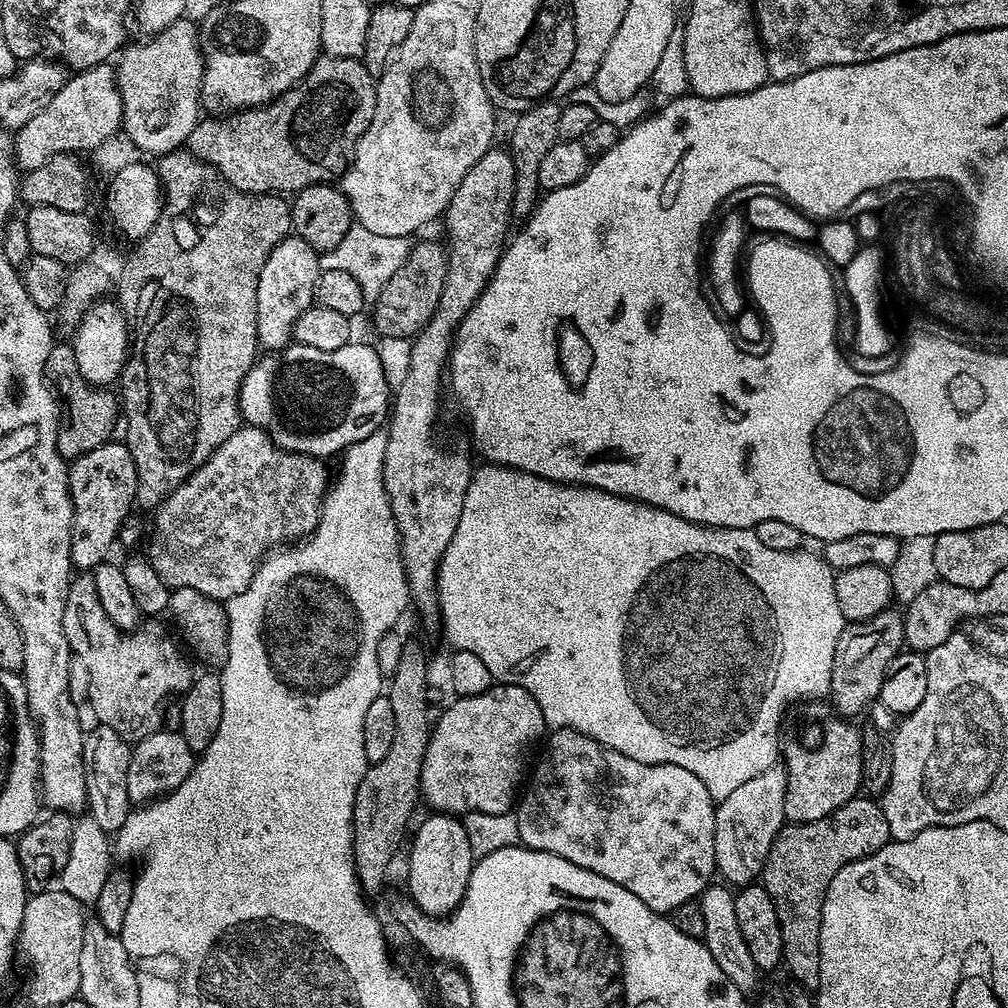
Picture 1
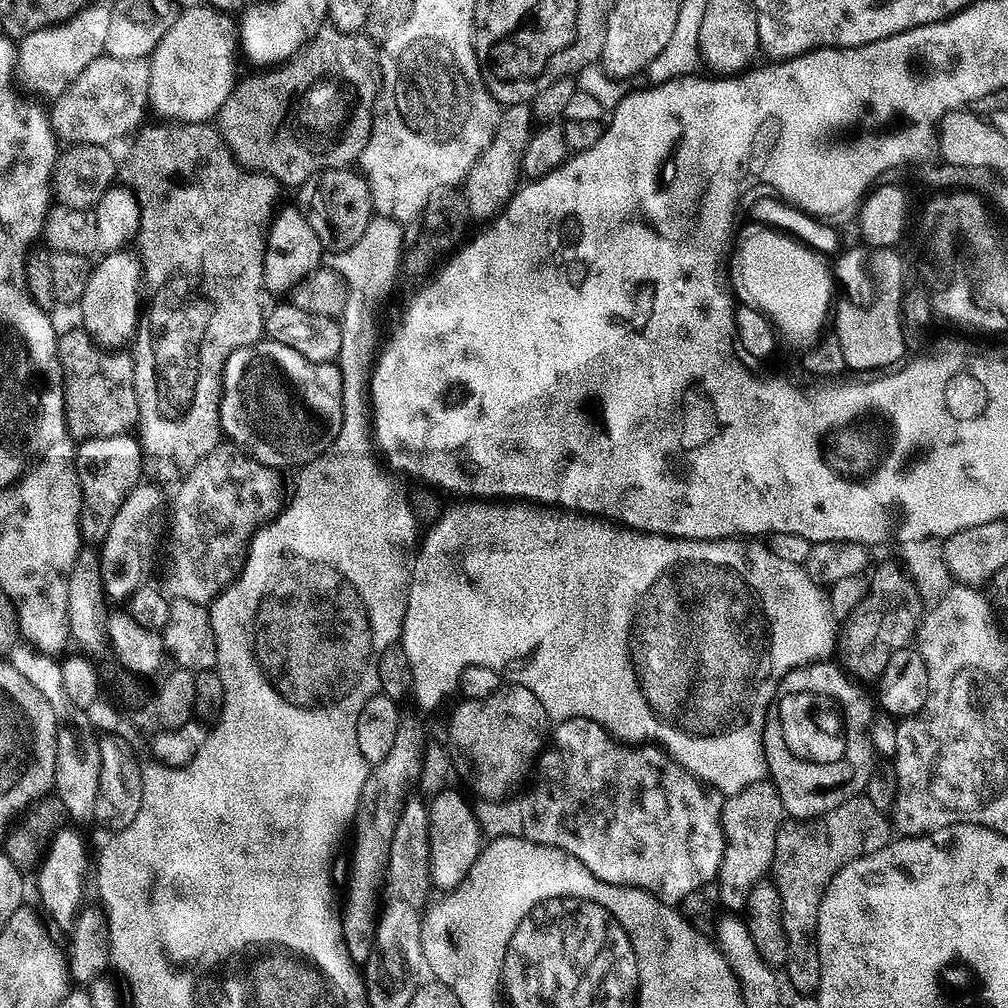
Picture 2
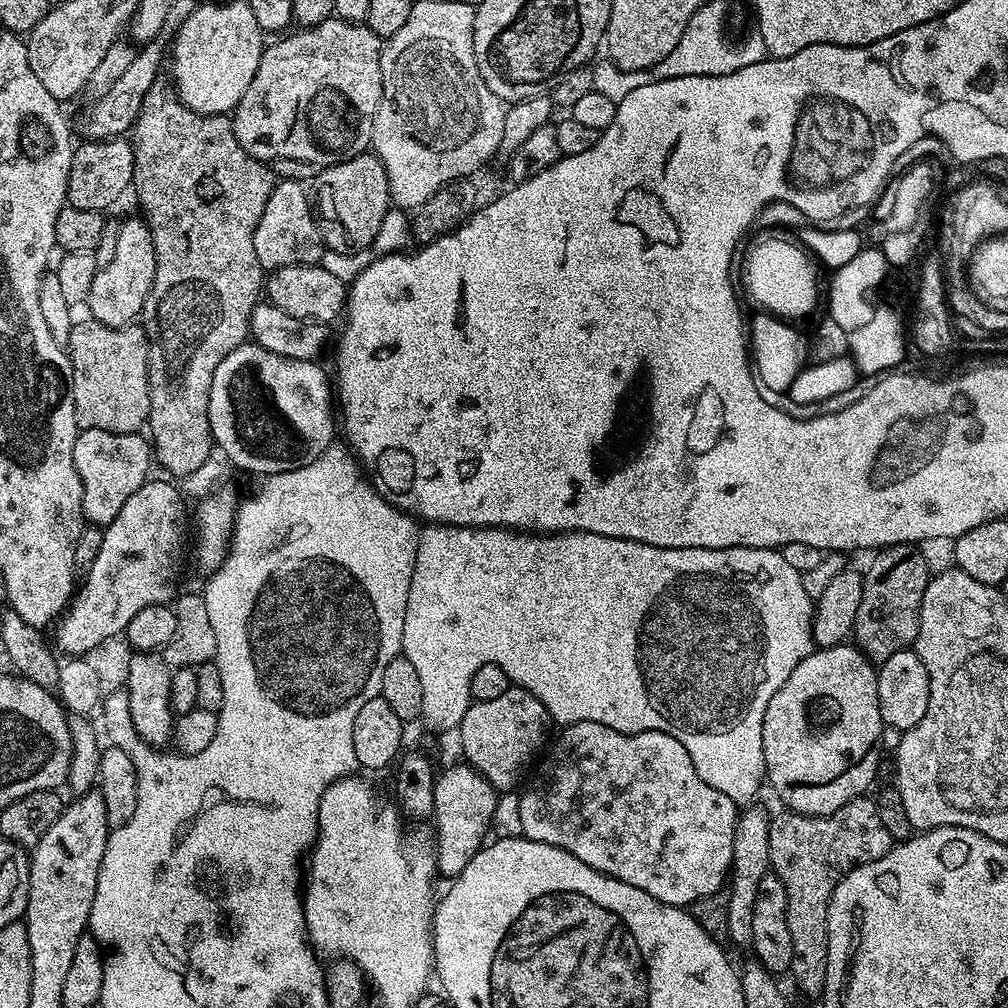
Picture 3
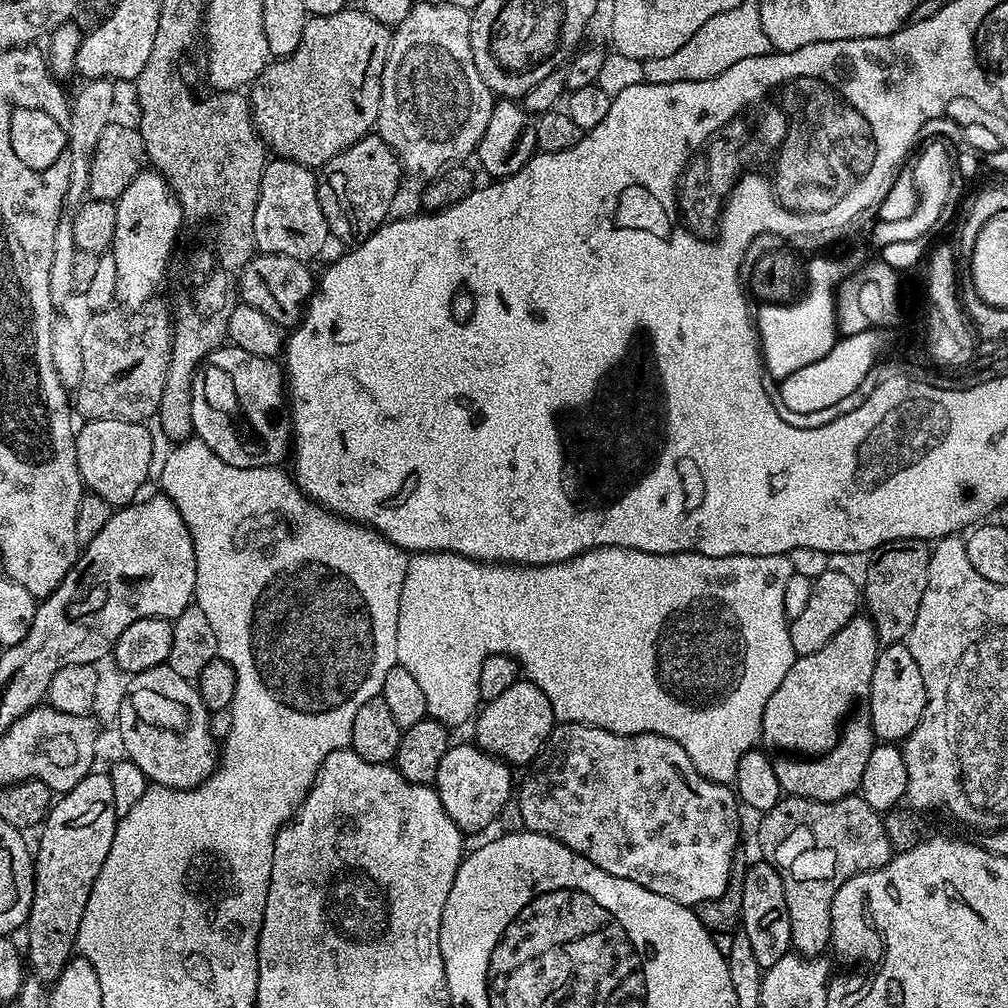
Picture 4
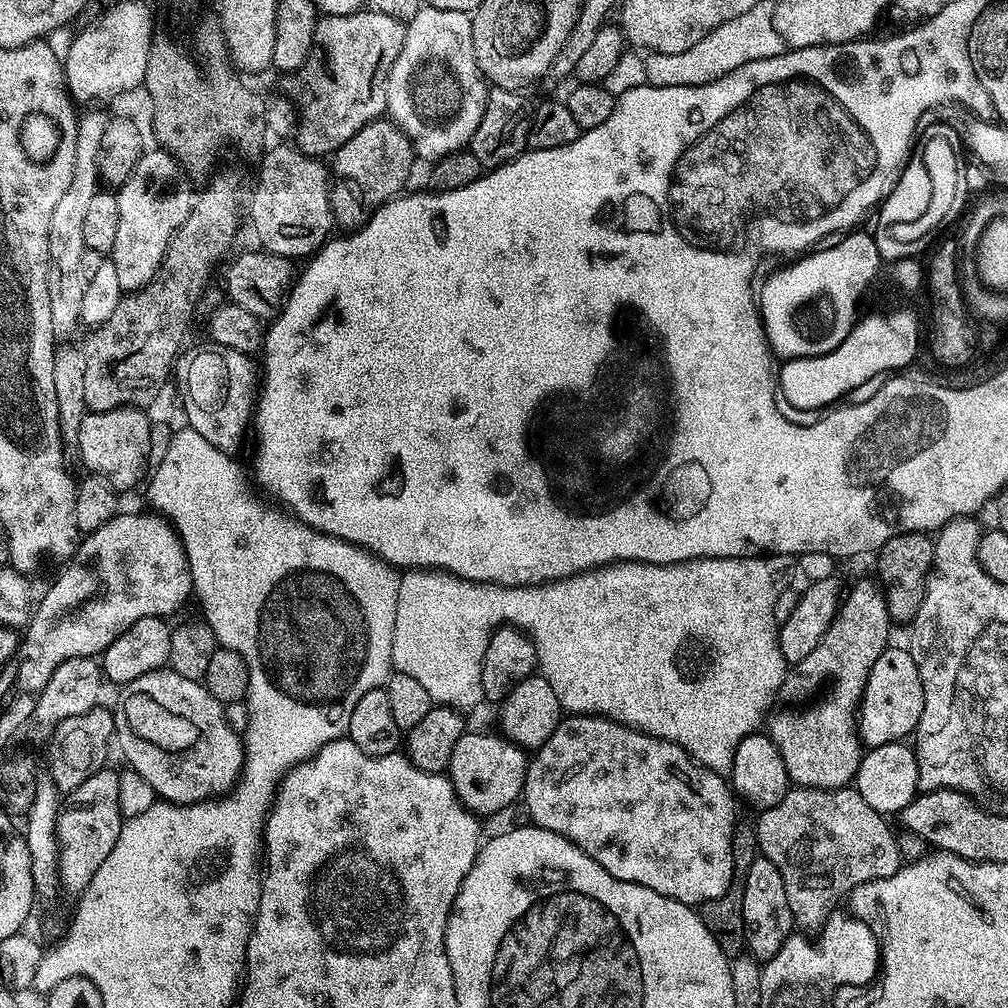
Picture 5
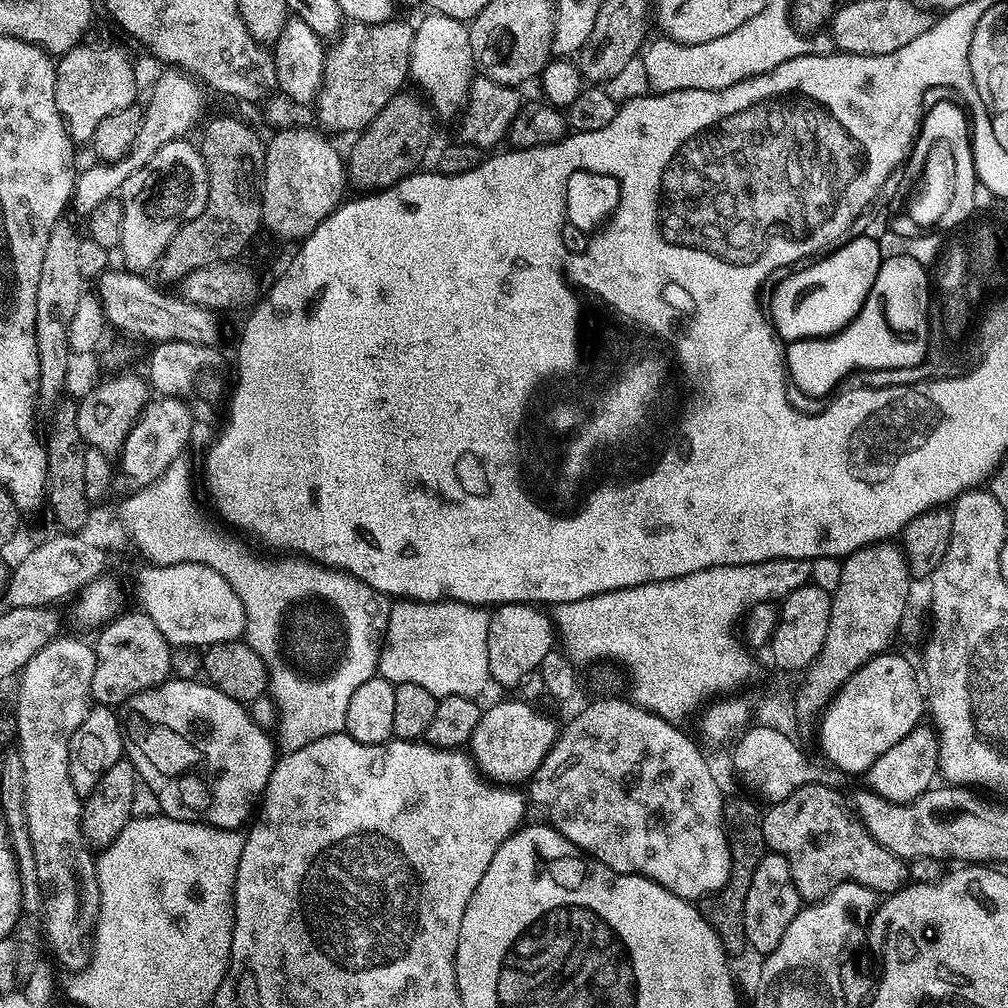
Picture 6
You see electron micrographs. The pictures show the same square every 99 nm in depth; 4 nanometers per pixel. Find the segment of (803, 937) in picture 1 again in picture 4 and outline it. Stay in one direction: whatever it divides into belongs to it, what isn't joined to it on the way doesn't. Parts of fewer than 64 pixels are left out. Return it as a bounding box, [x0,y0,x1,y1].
[756,794,893,958]

